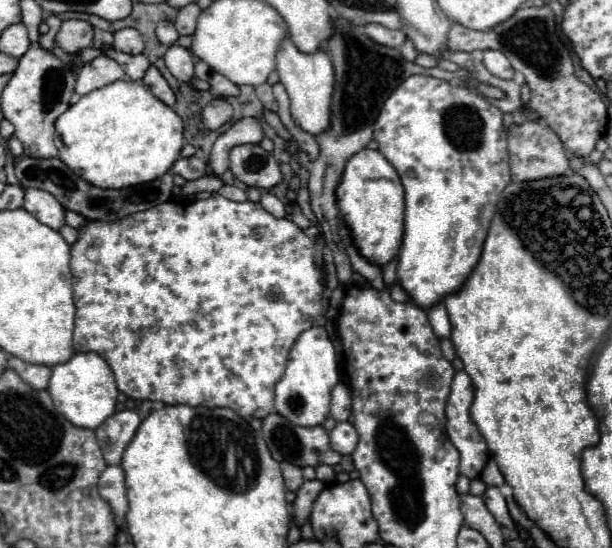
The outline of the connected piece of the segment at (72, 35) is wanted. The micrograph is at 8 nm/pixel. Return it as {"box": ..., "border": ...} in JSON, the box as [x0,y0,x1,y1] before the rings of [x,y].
{"box":[55,19,93,53],"border":[[[67,19],[63,21],[55,43],[65,51],[65,53],[77,53],[85,47],[91,45],[93,39],[93,27],[87,21],[81,19]]]}

